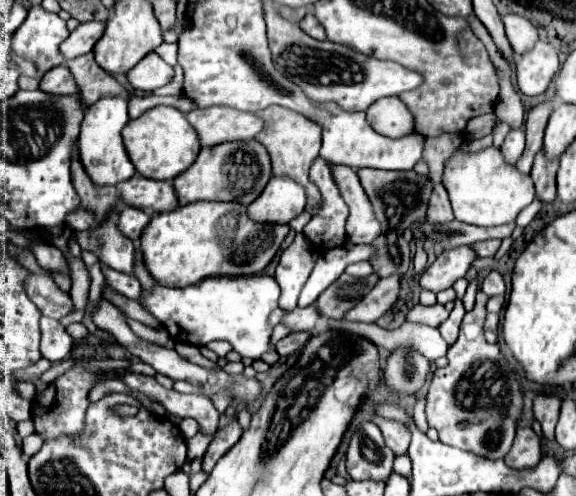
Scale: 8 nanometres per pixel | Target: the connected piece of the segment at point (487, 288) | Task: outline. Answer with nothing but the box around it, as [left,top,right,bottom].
[480,271,504,297]

